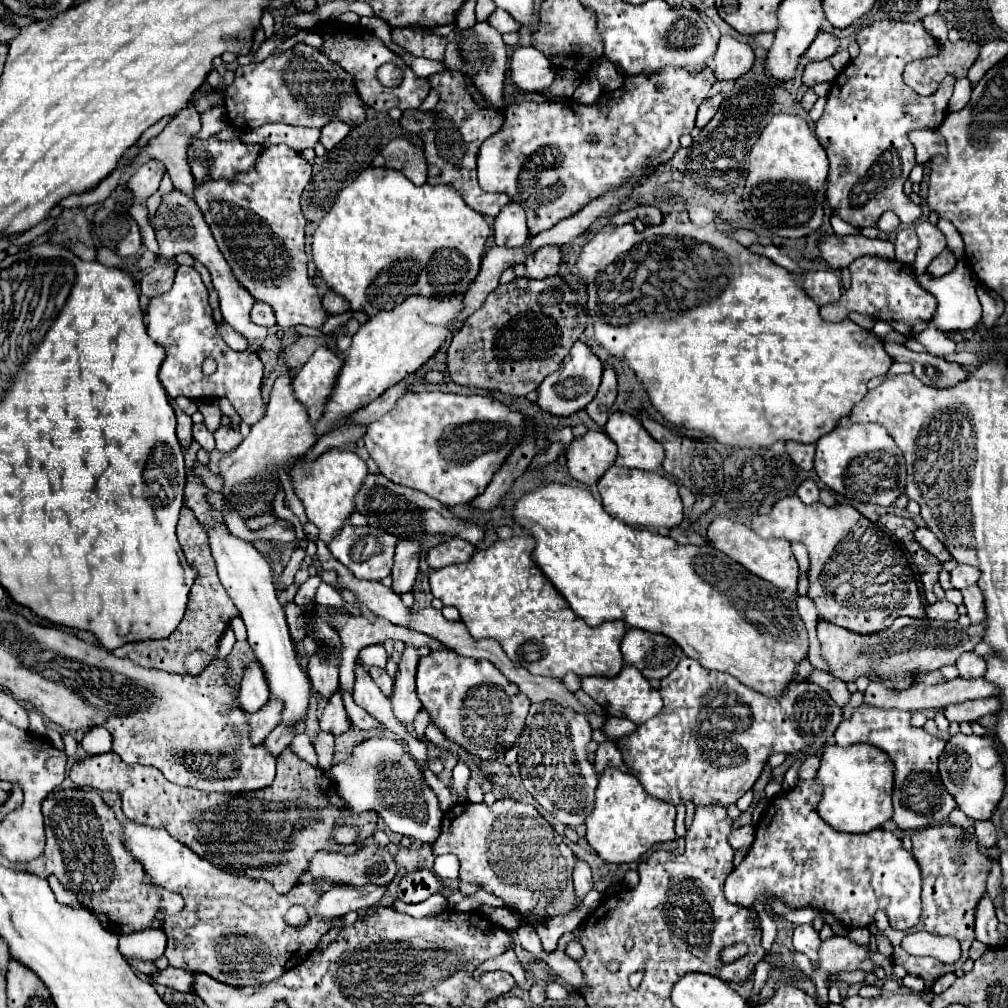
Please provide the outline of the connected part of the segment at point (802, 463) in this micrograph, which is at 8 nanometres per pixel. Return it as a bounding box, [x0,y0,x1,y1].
[786,442,816,470]

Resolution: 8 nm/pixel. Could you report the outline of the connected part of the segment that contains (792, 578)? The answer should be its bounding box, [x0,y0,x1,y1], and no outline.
[708,518,798,592]

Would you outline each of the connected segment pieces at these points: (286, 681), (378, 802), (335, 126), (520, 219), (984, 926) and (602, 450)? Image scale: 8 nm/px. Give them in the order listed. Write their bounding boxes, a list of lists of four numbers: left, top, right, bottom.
[[186,472,310,728],[328,738,442,846],[320,120,350,150],[494,202,528,248],[974,894,1002,948],[566,430,616,486]]

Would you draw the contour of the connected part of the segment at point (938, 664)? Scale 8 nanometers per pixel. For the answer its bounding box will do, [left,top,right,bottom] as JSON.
[818,616,984,690]

